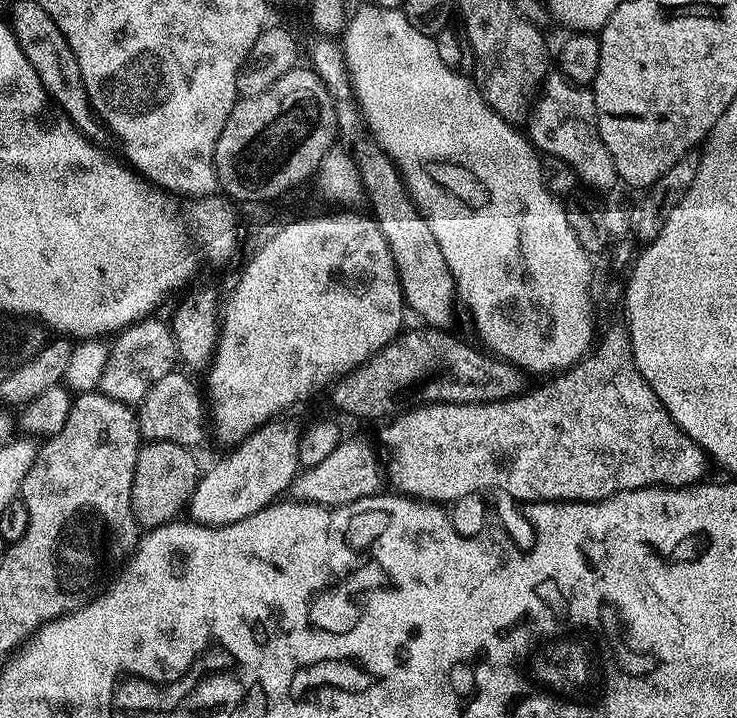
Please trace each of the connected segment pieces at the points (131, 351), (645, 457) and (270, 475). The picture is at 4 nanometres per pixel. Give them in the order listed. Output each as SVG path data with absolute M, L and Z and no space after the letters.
M145 318L129 324L115 337L116 345L111 345L108 353L106 370L102 372L99 391L106 393L123 404L139 405L144 395L158 382L158 378L166 378L178 364L176 339L171 327L157 318Z
M607 327L603 333L604 338L601 342L599 339L598 345L593 347L590 354L585 356L583 360L573 364L571 368L545 379L548 380L545 384L540 384L537 388L529 387L521 392L519 396L511 396L509 400L486 402L485 404L421 403L419 406L409 407L395 418L389 419L383 425L385 428L380 432L380 440L384 443L385 450L388 451L387 483L389 480L396 487L393 489L401 496L410 496L414 500L423 500L441 506L448 506L460 500L466 494L474 494L475 492L485 494L492 490L504 490L519 502L577 500L578 502L594 504L611 496L616 496L619 492L629 492L639 488L687 488L690 484L703 481L705 479L705 454L675 424L672 416L665 410L662 401L659 400L654 394L654 390L646 382L646 378L642 378L642 374L636 369L636 363L632 357L632 338L627 327Z
M269 422L255 428L239 441L233 452L228 452L212 469L205 471L196 484L187 511L195 523L210 528L233 524L258 510L279 501L283 492L292 487L292 481L301 471L298 458L300 432L292 424Z

